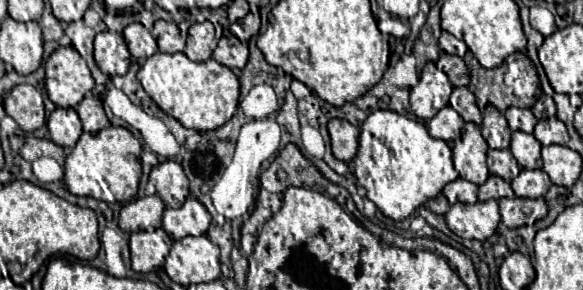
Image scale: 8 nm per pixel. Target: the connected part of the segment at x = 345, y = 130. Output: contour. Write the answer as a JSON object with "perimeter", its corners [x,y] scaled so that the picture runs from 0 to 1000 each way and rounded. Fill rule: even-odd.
{"perimeter":[[[573,407],[573,414],[563,421],[563,455],[566,455],[566,476],[569,476],[573,538],[587,559],[600,559],[614,524],[617,448],[607,428],[600,428],[597,414]]]}

